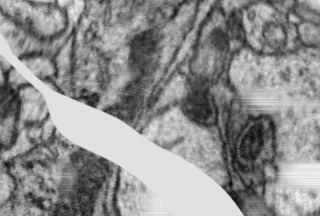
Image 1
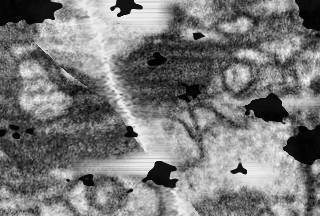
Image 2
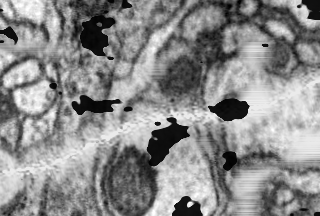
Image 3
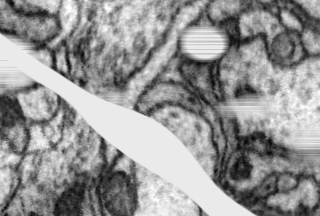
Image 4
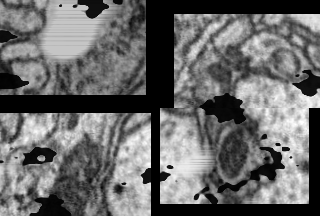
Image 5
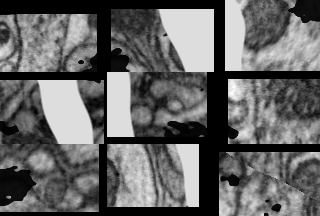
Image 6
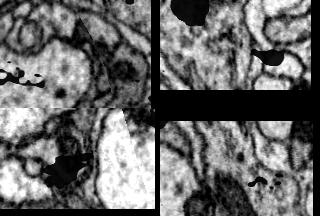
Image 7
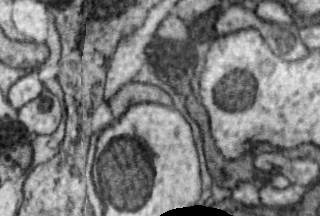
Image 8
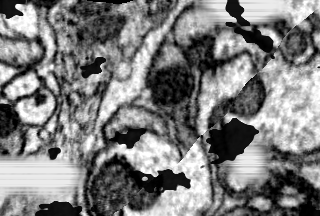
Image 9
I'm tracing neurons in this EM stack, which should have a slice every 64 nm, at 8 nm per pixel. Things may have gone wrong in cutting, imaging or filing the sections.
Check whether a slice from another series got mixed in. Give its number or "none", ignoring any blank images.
2

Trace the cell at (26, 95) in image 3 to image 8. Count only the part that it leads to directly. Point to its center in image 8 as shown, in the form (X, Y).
(41, 117)

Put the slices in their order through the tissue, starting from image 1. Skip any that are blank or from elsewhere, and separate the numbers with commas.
1, 5, 7, 4, 3, 9, 8, 6

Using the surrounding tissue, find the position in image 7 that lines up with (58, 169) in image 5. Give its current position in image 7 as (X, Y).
(250, 192)

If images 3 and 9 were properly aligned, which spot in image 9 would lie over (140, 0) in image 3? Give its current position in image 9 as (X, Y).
(138, 1)

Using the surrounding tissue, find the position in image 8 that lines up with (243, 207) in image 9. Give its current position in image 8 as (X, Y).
(233, 200)

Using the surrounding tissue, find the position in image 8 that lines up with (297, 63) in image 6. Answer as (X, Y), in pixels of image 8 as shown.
(282, 127)

